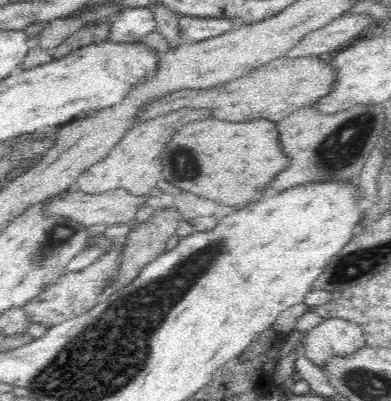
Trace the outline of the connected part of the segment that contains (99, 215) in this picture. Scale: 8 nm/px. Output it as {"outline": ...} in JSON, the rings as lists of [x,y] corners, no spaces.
{"outline":[[[68,189],[61,194],[51,195],[47,200],[47,204],[43,209],[44,215],[59,215],[67,217],[68,220],[74,220],[84,225],[84,227],[92,227],[92,225],[100,225],[101,223],[108,226],[128,223],[131,219],[135,219],[136,212],[142,204],[148,201],[147,195],[132,195],[125,189],[113,189],[101,194],[87,194],[78,189]]]}

